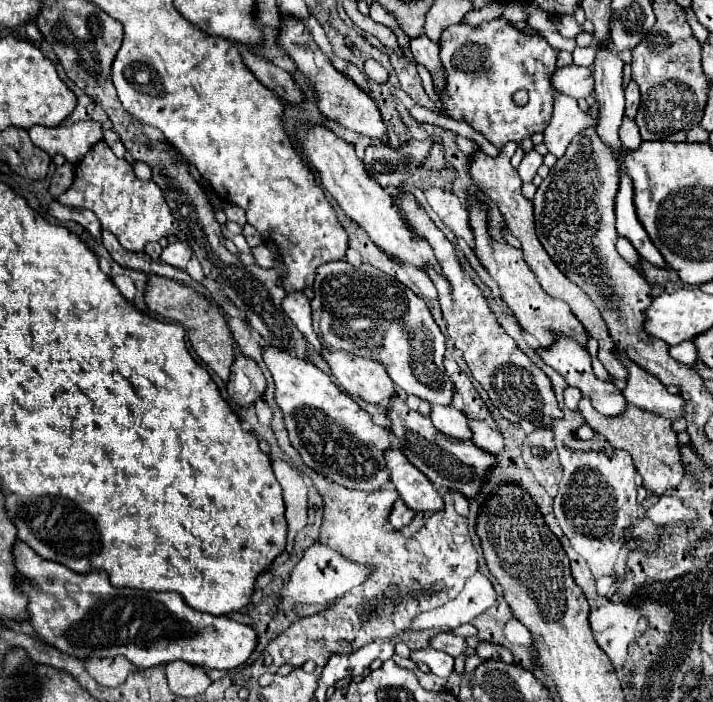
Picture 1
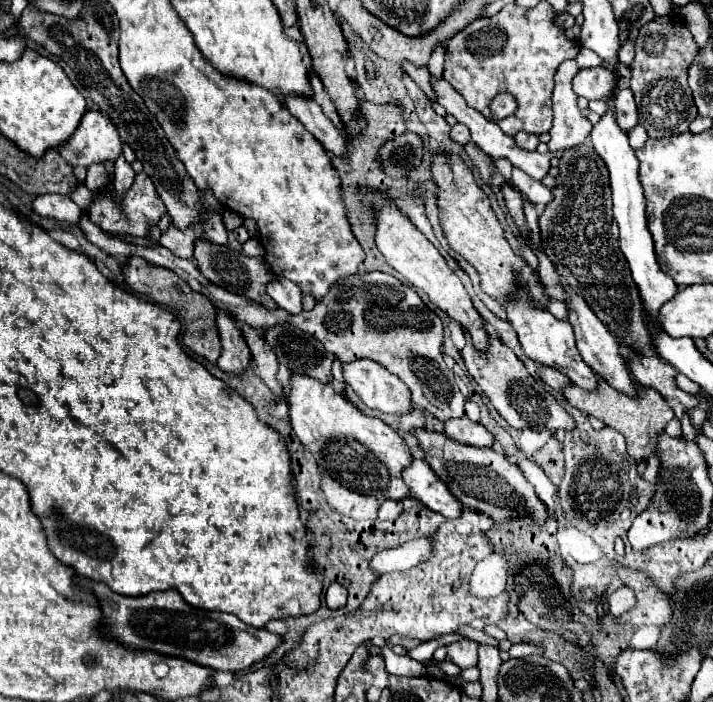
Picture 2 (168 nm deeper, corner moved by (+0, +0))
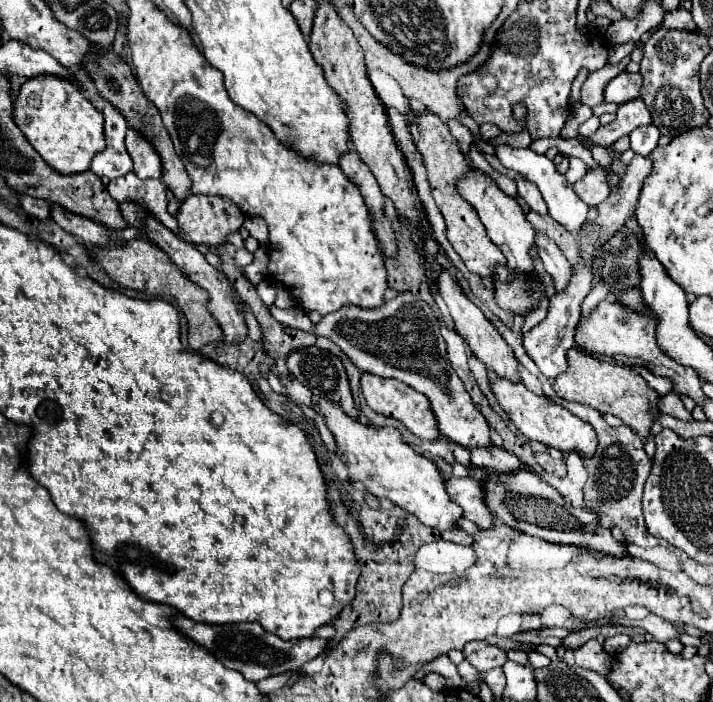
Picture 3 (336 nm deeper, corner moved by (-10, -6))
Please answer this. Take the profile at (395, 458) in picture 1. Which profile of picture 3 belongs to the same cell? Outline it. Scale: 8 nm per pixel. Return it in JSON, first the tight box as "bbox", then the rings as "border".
{"bbox":[446,476,494,528],"border":[[[466,476],[466,478],[448,478],[446,492],[452,502],[456,502],[464,510],[464,518],[472,520],[480,528],[494,526],[494,514],[484,508],[484,494],[480,486],[480,478]]]}

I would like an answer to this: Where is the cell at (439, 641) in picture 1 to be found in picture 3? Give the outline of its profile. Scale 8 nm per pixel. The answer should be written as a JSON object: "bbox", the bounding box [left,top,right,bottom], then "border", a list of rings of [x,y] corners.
{"bbox":[463,640,508,672],"border":[[[478,640],[468,642],[464,647],[463,655],[472,666],[481,672],[503,667],[508,660],[507,653],[504,650],[500,650],[495,645],[486,644],[486,641]]]}

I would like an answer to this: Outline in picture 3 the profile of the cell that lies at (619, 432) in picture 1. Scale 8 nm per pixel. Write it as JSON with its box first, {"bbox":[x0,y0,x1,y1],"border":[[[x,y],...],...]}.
{"bbox":[554,348,662,440],"border":[[[578,348],[568,350],[568,372],[554,382],[554,390],[560,398],[568,402],[580,402],[580,404],[592,406],[600,414],[618,416],[622,424],[630,426],[632,432],[642,436],[644,440],[650,436],[652,424],[658,420],[658,414],[660,414],[658,404],[662,396],[654,388],[650,388],[638,372],[632,372],[620,364],[610,364],[610,362],[592,358],[590,354]]]}

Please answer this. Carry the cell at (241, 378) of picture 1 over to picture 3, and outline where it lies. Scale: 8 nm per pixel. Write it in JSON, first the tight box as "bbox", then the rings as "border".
{"bbox":[144,218,248,344],"border":[[[148,218],[144,232],[152,238],[152,242],[156,242],[164,252],[170,254],[172,262],[178,264],[178,266],[184,270],[184,274],[186,274],[194,284],[198,284],[200,288],[204,288],[204,290],[210,294],[208,310],[212,312],[212,316],[218,320],[220,328],[224,330],[226,342],[228,342],[228,344],[244,342],[244,340],[248,338],[248,328],[246,328],[246,322],[244,322],[244,304],[242,304],[240,298],[236,296],[236,292],[234,292],[234,288],[230,286],[230,282],[228,282],[228,278],[224,276],[224,272],[222,272],[222,270],[216,270],[214,266],[210,266],[210,264],[204,260],[204,256],[202,256],[202,252],[200,252],[198,248],[194,248],[190,242],[186,242],[186,240],[182,240],[180,236],[176,236],[174,232],[170,232],[170,230],[168,230],[164,224],[160,224],[158,220]]]}

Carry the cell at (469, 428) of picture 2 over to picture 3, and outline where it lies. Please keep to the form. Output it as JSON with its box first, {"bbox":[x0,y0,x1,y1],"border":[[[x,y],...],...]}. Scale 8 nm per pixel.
{"bbox":[470,444,520,474],"border":[[[494,444],[470,448],[470,456],[472,456],[470,460],[474,466],[482,466],[492,474],[512,472],[512,470],[518,470],[518,466],[520,466],[520,460],[512,452],[508,452],[502,446],[498,448]]]}

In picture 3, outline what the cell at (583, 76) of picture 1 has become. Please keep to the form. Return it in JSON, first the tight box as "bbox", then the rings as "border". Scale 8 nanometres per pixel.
{"bbox":[604,74,642,104],"border":[[[618,74],[616,78],[612,78],[606,88],[604,88],[604,102],[614,102],[614,104],[624,104],[630,102],[634,98],[640,96],[640,86],[642,86],[642,78],[640,74]]]}

